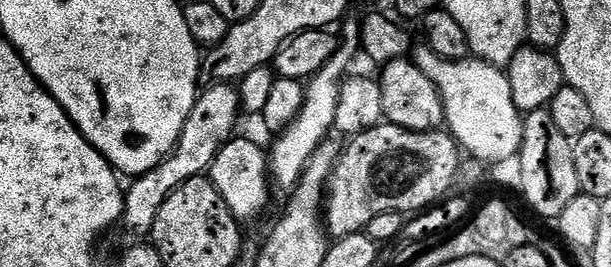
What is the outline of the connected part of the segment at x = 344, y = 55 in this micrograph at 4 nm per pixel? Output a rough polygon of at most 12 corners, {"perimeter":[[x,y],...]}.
{"perimeter":[[358,19],[306,81],[295,119],[274,137],[269,175],[290,190],[332,135],[336,98],[361,48]]}

